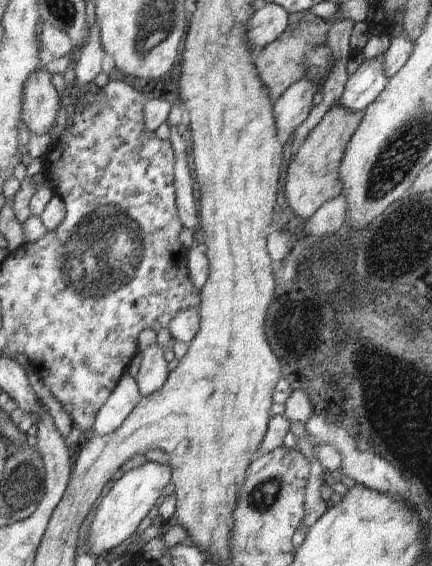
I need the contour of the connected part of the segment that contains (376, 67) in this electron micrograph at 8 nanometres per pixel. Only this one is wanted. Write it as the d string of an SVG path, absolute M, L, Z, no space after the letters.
M383 54L366 59L346 81L339 104L351 111L364 111L378 98L388 81Z

